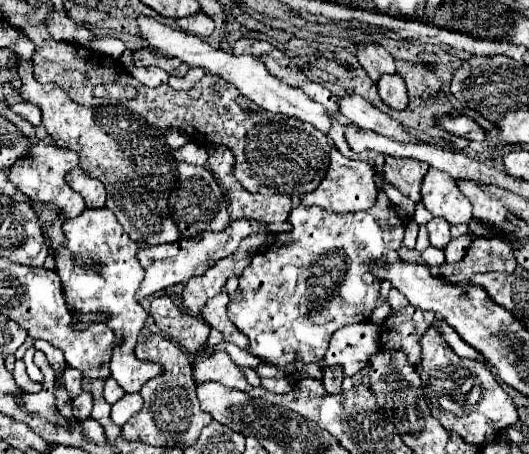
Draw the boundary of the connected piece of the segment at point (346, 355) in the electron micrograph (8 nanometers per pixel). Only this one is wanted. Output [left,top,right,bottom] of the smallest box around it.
[323,325,379,377]

